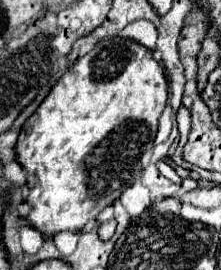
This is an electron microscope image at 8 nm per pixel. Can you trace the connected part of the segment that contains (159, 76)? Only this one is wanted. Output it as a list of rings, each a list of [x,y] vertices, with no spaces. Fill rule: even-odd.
[[[104,39],[96,43],[88,55],[76,59],[24,123],[16,143],[16,159],[34,179],[26,197],[32,205],[32,213],[26,217],[30,227],[42,235],[80,231],[90,219],[96,219],[106,205],[114,203],[120,193],[140,177],[142,157],[154,147],[158,121],[166,109],[168,95],[170,87],[164,65],[154,59],[152,49],[134,39]]]

